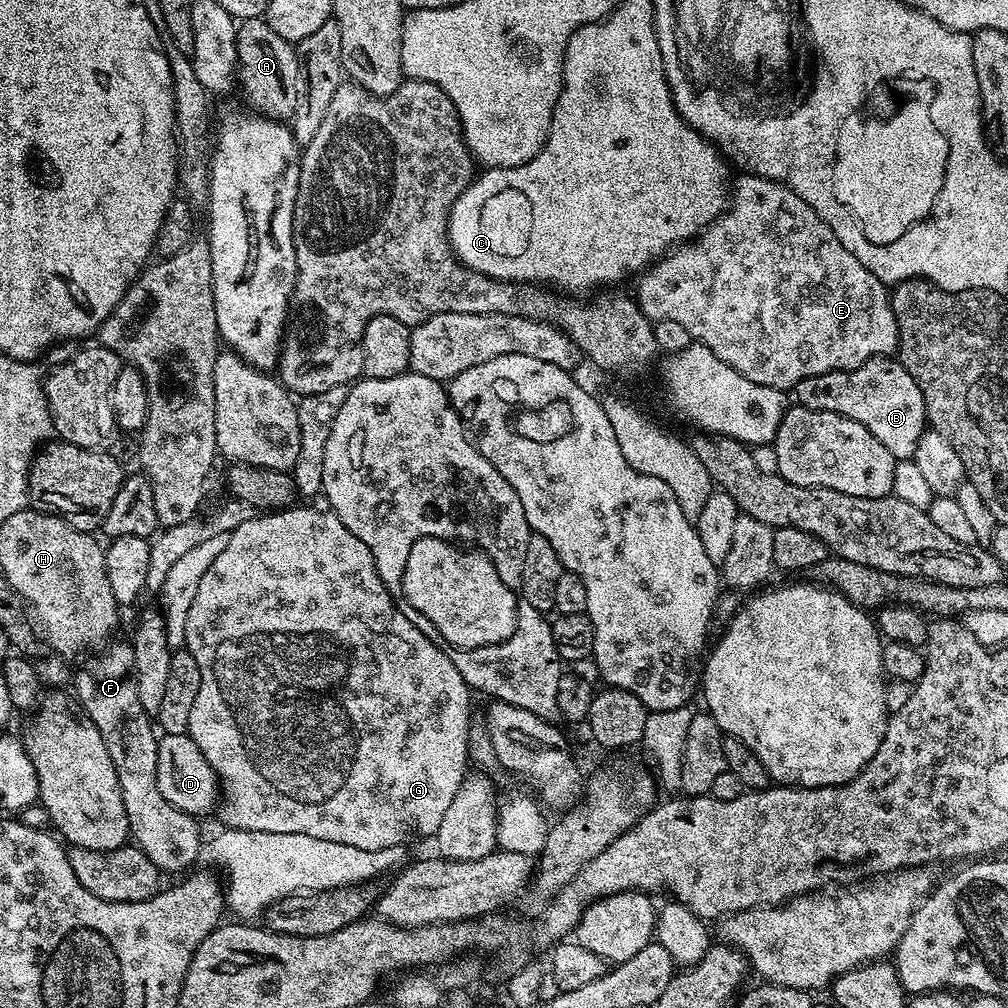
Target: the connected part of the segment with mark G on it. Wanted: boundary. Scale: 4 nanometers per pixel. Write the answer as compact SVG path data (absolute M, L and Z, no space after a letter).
M293 506L283 510L272 510L267 514L257 514L254 518L250 518L250 522L242 522L238 530L230 533L226 550L222 550L222 554L214 558L210 570L202 574L202 582L198 585L194 602L190 605L190 614L186 614L186 638L184 639L186 650L194 654L194 662L198 662L198 670L202 674L202 686L198 686L198 698L194 698L194 706L190 710L190 726L186 735L198 746L198 750L202 750L206 762L210 762L219 779L222 789L222 803L218 808L221 825L266 834L310 834L310 838L322 838L322 842L342 842L342 846L358 846L358 850L386 850L390 846L399 844L411 845L411 840L420 840L423 836L435 837L438 826L442 826L442 818L446 810L450 810L450 802L454 802L454 794L458 794L470 768L468 732L473 728L474 720L472 720L472 708L468 705L468 696L470 697L468 683L464 681L462 674L458 674L458 666L450 662L447 651L443 647L440 649L441 645L437 641L422 634L422 630L418 630L418 626L414 626L414 622L406 618L402 608L386 590L366 542L358 542L358 538L354 538L354 534L350 534L350 530L346 530L346 526L342 526L342 522L330 510L325 510L323 507L322 509L300 507Z

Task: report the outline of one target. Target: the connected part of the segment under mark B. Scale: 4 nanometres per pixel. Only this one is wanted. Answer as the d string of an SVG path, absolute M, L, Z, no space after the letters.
M875 356L862 366L802 378L794 389L795 403L806 410L833 412L866 426L897 461L911 460L918 450L918 438L926 431L928 411L924 409L918 382L892 356Z

